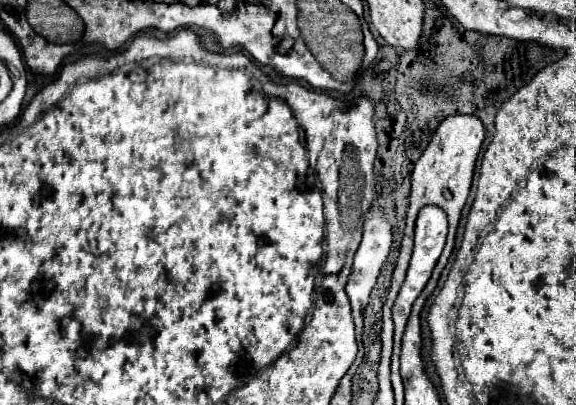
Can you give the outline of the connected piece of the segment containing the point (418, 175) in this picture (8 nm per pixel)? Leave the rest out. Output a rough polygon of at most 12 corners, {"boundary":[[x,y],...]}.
{"boundary":[[446,117],[412,171],[408,215],[434,203],[450,231],[412,305],[420,315],[444,269],[466,205],[484,125]]}

